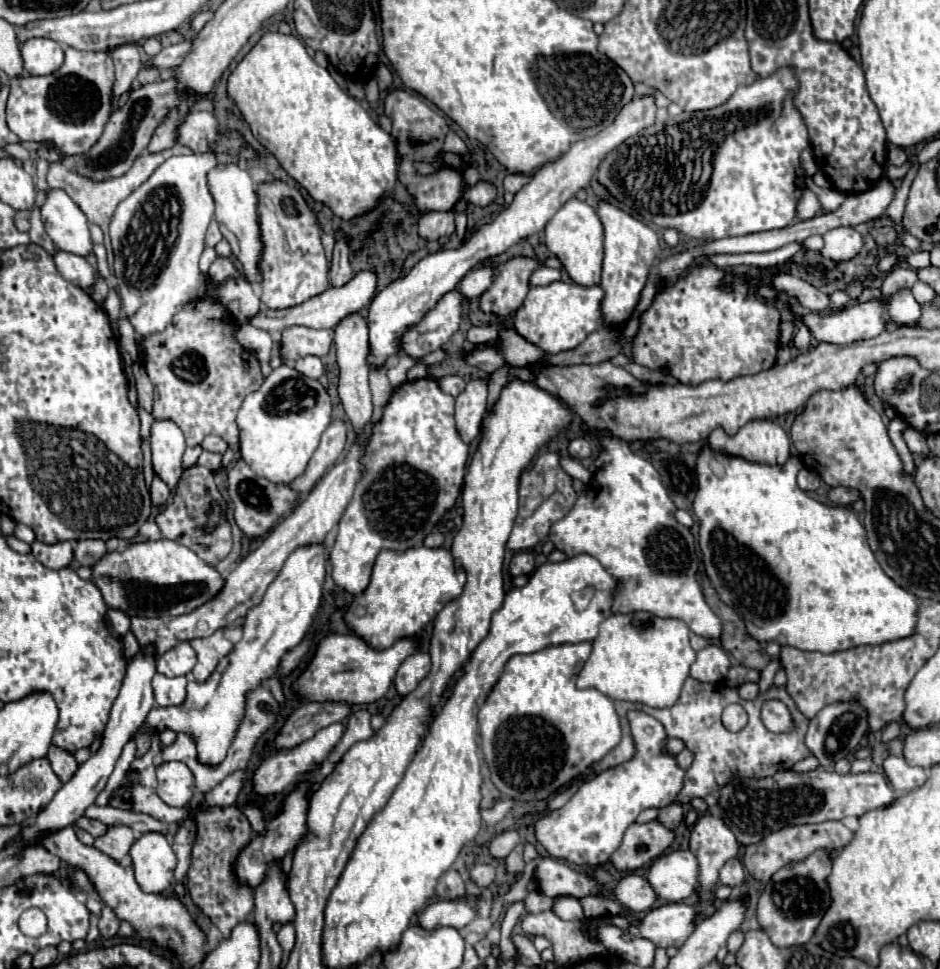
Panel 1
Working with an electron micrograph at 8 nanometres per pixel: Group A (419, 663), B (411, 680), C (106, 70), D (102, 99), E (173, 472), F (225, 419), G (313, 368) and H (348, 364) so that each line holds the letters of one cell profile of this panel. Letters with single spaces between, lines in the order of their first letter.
A B
C D
E
F
G
H

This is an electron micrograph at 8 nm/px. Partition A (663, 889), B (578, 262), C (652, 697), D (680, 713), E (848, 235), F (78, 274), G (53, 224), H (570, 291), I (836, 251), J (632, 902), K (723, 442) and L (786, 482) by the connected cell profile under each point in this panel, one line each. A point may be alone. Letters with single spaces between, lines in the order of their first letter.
A
B
C
D
E I
F
G
H
J
K
L

